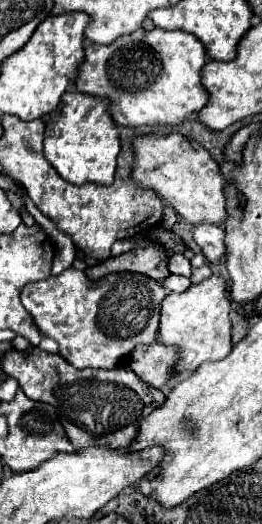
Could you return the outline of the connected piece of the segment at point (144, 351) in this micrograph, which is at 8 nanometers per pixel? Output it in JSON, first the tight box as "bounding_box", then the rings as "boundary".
{"bounding_box":[129,343,177,387],"boundary":[[[151,343],[135,347],[129,355],[129,367],[135,371],[139,379],[153,387],[163,387],[169,381],[169,367],[173,365],[173,359],[177,359],[177,347]]]}

